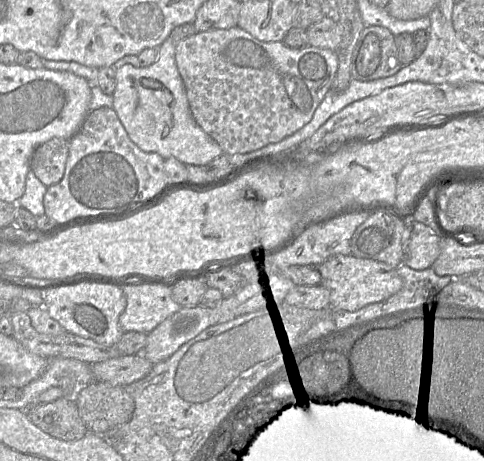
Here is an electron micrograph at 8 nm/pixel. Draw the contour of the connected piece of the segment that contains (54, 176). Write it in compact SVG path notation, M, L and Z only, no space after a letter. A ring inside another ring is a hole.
M52 138L36 148L30 169L46 187L57 184L63 178L68 153L68 140Z

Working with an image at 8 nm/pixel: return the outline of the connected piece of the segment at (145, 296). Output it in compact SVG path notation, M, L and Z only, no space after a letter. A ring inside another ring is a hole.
M134 285L122 287L126 307L119 317L123 332L148 334L181 307L172 296L171 289L161 285Z

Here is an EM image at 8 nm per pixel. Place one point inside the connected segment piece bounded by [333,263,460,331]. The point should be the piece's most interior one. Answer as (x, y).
(421, 289)

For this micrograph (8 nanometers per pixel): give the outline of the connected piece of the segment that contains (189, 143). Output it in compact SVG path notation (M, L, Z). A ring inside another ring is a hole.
M167 39L158 47L156 61L148 67L124 64L115 70L113 109L130 140L144 152L159 154L164 160L170 157L185 165L204 165L223 154L220 146L198 125L192 116L186 90L175 62L176 43Z

